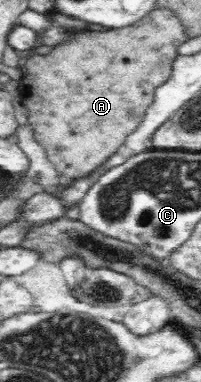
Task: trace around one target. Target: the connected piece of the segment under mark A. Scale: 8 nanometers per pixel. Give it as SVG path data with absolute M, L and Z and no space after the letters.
M141 17L137 22L132 23L132 25L127 25L123 28L115 30L108 29L106 31L90 31L84 29L80 30L80 33L73 33L73 37L76 37L76 41L68 41L68 53L58 53L58 49L62 49L62 47L58 47L48 54L30 56L26 60L26 63L24 63L25 73L19 79L19 90L20 100L28 109L28 121L36 131L36 140L46 150L50 161L54 163L57 169L56 174L76 180L80 179L80 177L97 178L99 175L96 174L96 171L100 171L100 167L108 161L111 155L116 153L117 149L125 142L126 137L130 136L137 128L140 128L142 116L145 114L148 105L152 103L153 89L159 86L170 75L171 61L178 56L178 47L182 43L170 37L168 27L162 27L160 23L148 21L144 17Z

